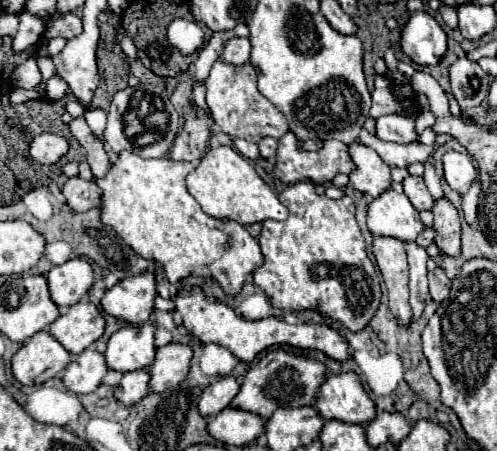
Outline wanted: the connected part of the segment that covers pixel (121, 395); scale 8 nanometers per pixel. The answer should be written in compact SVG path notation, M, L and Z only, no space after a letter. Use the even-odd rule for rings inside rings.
M139 369L139 371L129 371L121 379L121 383L115 387L115 397L125 403L125 405L135 405L143 397L149 395L149 371Z

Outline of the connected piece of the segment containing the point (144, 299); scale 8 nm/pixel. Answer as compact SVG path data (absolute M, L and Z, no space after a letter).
M151 271L127 277L107 289L101 299L103 311L131 325L141 325L153 313L157 289Z

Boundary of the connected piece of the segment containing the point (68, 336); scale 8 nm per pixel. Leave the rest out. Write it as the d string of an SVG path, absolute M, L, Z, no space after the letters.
M79 301L71 305L65 315L49 325L49 333L73 355L85 351L103 335L103 331L103 313L91 301Z

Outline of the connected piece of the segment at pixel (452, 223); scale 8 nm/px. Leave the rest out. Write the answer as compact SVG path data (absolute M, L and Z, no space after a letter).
M441 197L435 201L433 205L433 215L435 215L435 223L433 229L437 231L435 243L439 245L439 249L447 255L459 255L459 237L461 237L461 225L459 225L459 211L455 209L455 205Z

